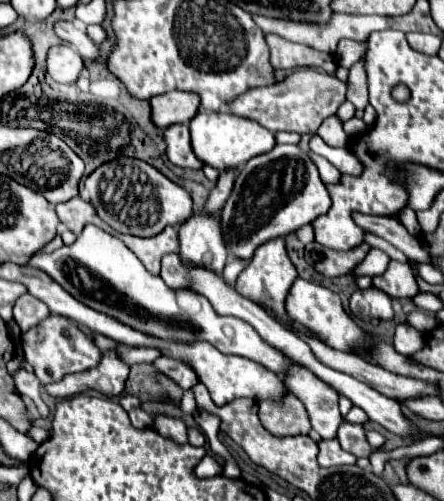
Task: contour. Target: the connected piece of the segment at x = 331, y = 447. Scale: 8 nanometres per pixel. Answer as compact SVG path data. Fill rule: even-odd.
M322 439L318 443L318 465L320 467L336 467L336 465L354 465L356 457L348 451L344 451L338 443L338 439Z

